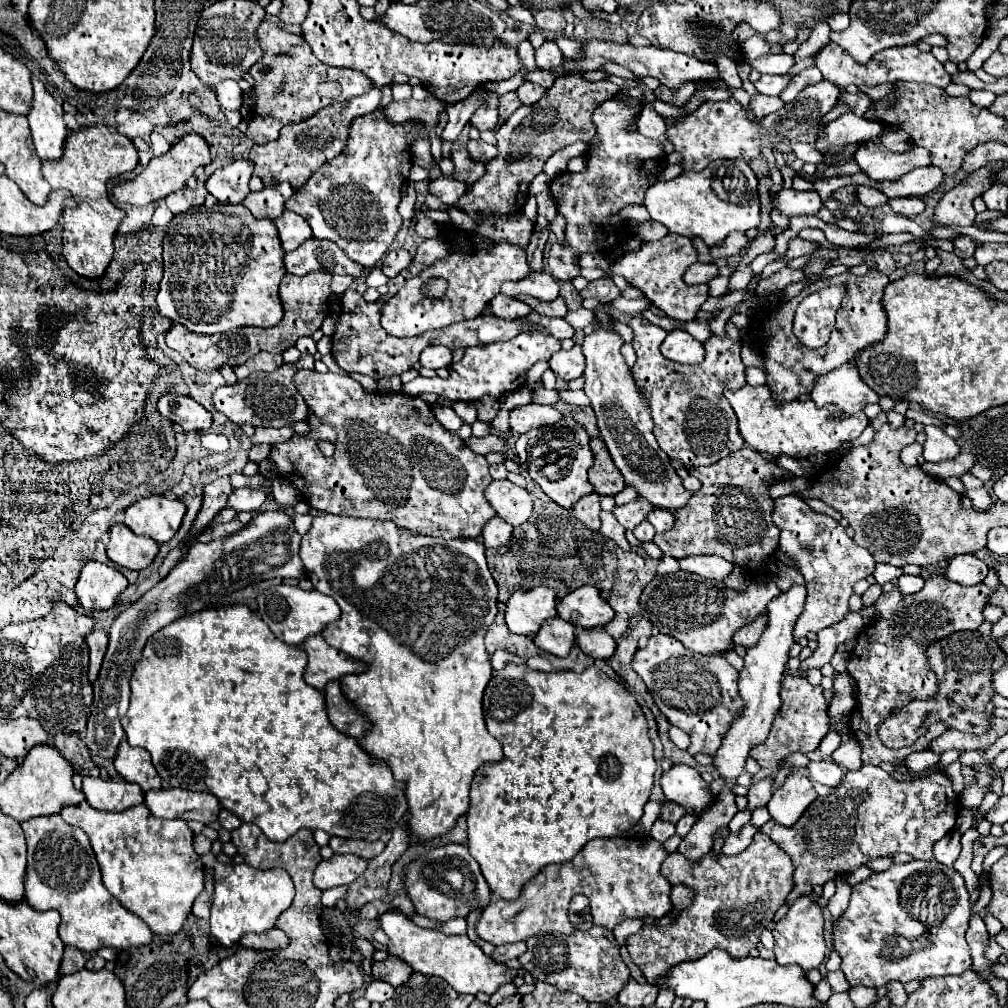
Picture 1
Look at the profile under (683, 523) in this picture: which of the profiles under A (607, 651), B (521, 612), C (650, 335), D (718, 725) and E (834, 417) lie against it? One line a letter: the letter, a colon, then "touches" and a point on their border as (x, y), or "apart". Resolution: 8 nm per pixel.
A: apart
B: apart
C: touches (719, 459)
D: apart
E: touches (751, 447)

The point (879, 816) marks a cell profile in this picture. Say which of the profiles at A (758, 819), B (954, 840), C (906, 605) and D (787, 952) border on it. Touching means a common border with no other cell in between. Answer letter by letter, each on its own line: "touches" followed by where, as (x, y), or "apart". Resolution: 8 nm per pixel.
A: touches (764, 823)
B: touches (937, 841)
C: touches (871, 764)
D: touches (792, 903)

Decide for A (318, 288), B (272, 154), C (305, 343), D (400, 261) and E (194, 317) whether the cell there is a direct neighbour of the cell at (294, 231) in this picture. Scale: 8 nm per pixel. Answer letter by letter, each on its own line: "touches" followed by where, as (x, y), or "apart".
A: apart
B: apart
C: apart
D: apart
E: touches (278, 237)

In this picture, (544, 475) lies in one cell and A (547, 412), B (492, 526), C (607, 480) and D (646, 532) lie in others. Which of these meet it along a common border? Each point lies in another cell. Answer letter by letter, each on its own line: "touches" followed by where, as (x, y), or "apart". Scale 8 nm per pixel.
A: touches (543, 425)
B: apart
C: touches (591, 465)
D: apart

